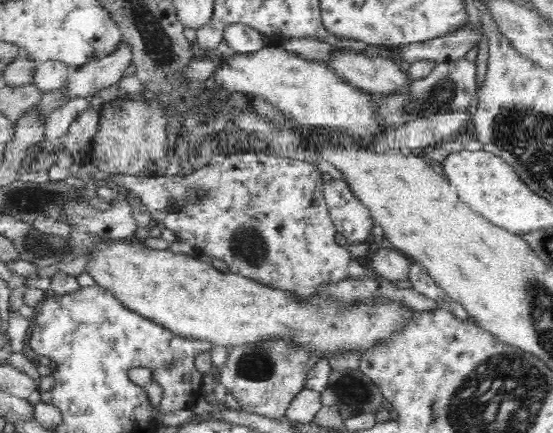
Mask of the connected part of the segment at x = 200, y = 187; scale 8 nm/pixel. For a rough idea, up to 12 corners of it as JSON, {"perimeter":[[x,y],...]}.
{"perimeter":[[234,149],[122,176],[151,219],[264,285],[388,281],[336,242],[322,171]]}

